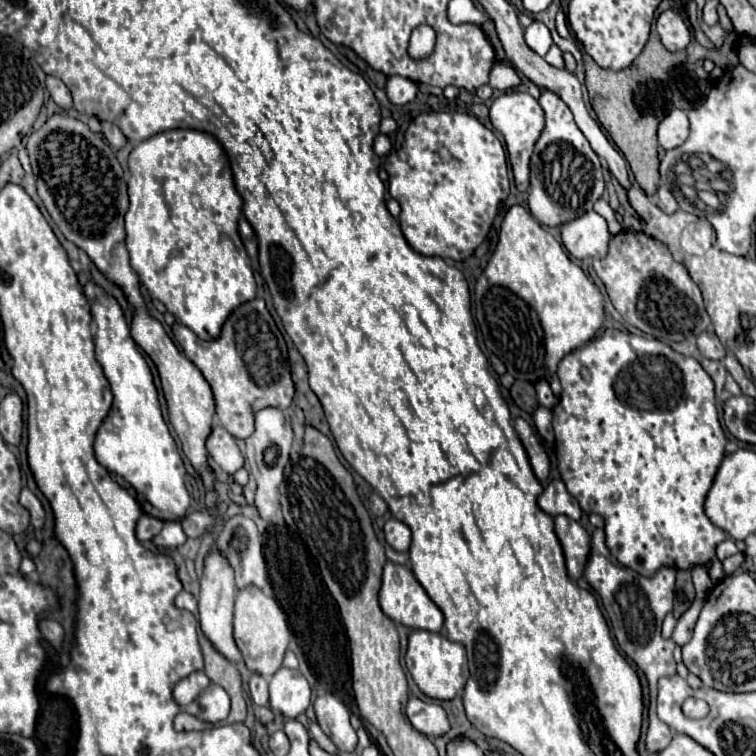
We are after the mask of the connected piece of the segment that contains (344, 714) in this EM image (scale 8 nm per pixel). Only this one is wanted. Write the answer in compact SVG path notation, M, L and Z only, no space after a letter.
M331 693L319 695L313 703L315 717L325 735L337 745L339 751L353 751L357 745L355 729L349 723L349 709Z

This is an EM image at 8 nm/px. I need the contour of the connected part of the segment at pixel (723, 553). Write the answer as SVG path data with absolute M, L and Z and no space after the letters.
M725 539L723 543L719 543L717 545L717 557L723 561L725 557L729 557L729 555L735 555L737 553L737 545L735 545L735 541L733 539Z

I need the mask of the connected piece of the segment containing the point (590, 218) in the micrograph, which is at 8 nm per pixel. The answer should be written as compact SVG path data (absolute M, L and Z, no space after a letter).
M587 211L581 217L561 225L561 241L575 259L605 257L609 239L611 233L607 229L607 221L595 211Z

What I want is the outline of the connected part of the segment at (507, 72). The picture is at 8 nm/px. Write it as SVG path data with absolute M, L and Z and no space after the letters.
M501 61L495 62L493 69L491 69L489 85L493 89L501 89L501 91L517 87L519 85L519 77L515 75L515 68Z

